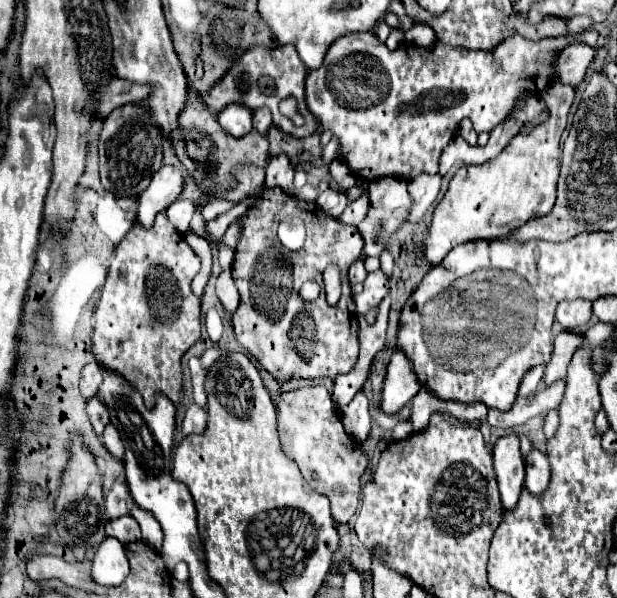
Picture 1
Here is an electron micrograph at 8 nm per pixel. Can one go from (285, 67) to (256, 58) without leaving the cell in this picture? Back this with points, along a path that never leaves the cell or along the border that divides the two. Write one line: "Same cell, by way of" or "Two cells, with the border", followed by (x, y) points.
Same cell, by way of (269, 66)

